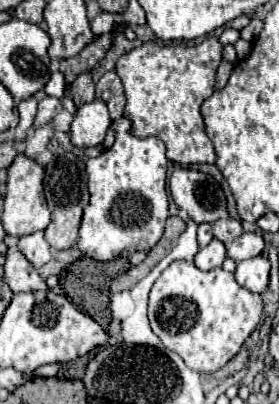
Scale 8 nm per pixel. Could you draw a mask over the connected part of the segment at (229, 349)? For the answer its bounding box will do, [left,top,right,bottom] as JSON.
[148,260,262,372]

